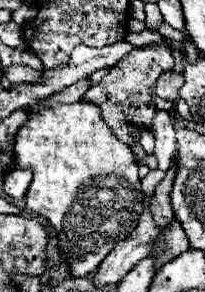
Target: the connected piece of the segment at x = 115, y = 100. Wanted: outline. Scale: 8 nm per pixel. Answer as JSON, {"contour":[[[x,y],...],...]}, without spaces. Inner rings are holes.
{"contour":[[[164,43],[146,45],[144,49],[132,51],[124,59],[120,59],[98,85],[86,91],[86,95],[80,101],[98,107],[102,121],[112,129],[114,137],[130,145],[132,141],[138,141],[142,131],[150,129],[154,107],[156,107],[150,93],[154,91],[156,79],[172,67],[174,67],[174,57],[168,45]]]}

